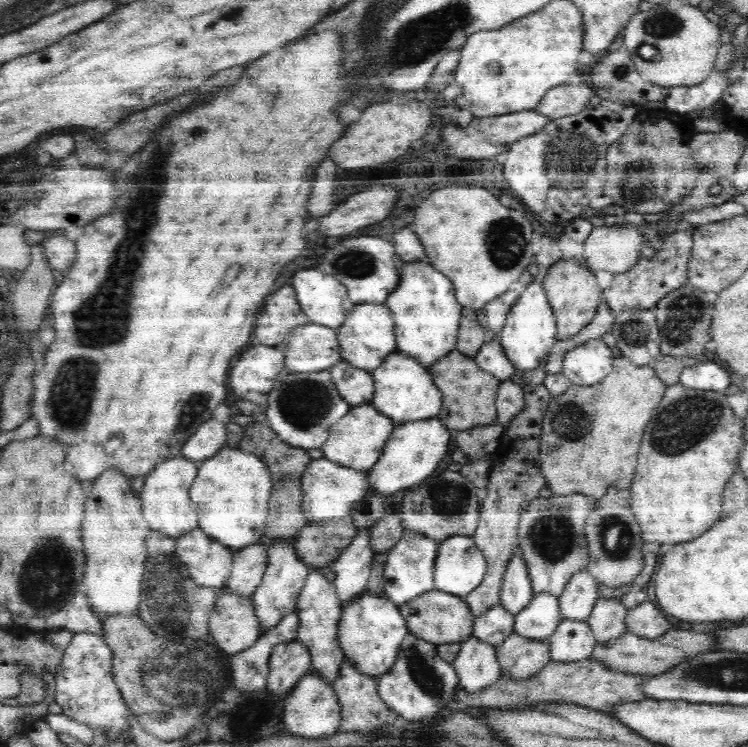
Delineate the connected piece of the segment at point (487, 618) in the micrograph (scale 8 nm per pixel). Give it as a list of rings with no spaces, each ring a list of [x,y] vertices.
[[[498,604],[475,618],[472,636],[497,647],[511,636],[514,626],[515,616]]]

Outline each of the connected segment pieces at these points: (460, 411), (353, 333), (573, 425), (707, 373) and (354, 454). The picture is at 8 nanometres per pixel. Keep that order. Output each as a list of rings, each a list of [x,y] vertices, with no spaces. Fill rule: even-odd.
[[[458,350],[449,352],[429,368],[434,384],[440,389],[443,399],[437,417],[446,428],[465,431],[478,425],[496,424],[496,393],[500,380],[476,364],[473,357],[467,357]]]
[[[358,303],[350,310],[344,324],[337,327],[340,357],[350,365],[372,372],[385,358],[397,350],[394,319],[385,303]]]
[[[624,355],[614,359],[612,372],[590,386],[570,385],[560,396],[553,397],[544,415],[540,440],[540,470],[554,496],[582,494],[589,500],[604,497],[608,488],[630,490],[640,440],[654,408],[660,404],[667,384],[648,365],[636,366]]]
[[[700,357],[699,361],[690,367],[682,369],[679,383],[686,388],[720,391],[732,388],[730,375],[709,357]]]
[[[361,404],[351,407],[330,429],[326,442],[321,446],[323,456],[339,465],[367,472],[378,462],[384,446],[391,437],[395,424],[390,417],[380,413],[371,404]]]

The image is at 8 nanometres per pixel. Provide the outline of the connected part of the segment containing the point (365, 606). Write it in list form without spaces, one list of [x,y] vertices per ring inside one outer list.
[[[365,589],[359,597],[354,597],[343,606],[338,630],[340,648],[343,650],[345,660],[352,662],[356,670],[368,675],[368,677],[379,679],[392,668],[393,662],[398,656],[400,645],[409,633],[404,615],[400,613],[397,605],[386,595],[374,595]]]

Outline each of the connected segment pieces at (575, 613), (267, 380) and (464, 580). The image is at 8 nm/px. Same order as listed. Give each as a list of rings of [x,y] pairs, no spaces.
[[[587,569],[572,575],[559,598],[561,617],[573,622],[587,622],[599,599],[598,585]]]
[[[254,346],[246,350],[236,368],[232,366],[228,384],[236,396],[246,392],[268,393],[279,384],[276,376],[284,371],[284,353],[274,346]]]
[[[452,535],[440,541],[434,566],[434,588],[465,597],[481,582],[487,563],[472,535]]]

